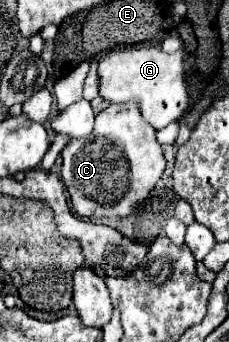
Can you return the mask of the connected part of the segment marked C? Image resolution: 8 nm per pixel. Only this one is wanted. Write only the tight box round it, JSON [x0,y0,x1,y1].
[60,101,166,219]

